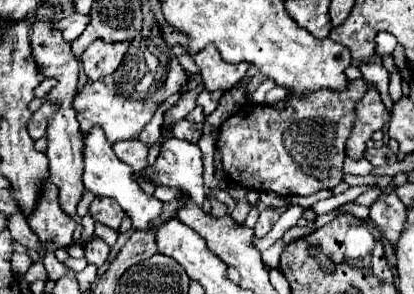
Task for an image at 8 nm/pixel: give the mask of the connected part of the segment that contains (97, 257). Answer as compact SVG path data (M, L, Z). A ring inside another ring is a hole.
M96 237L96 239L92 239L92 241L84 247L84 253L86 253L86 261L88 261L88 263L100 267L100 265L106 263L108 253L110 253L110 247L108 247L100 237Z

